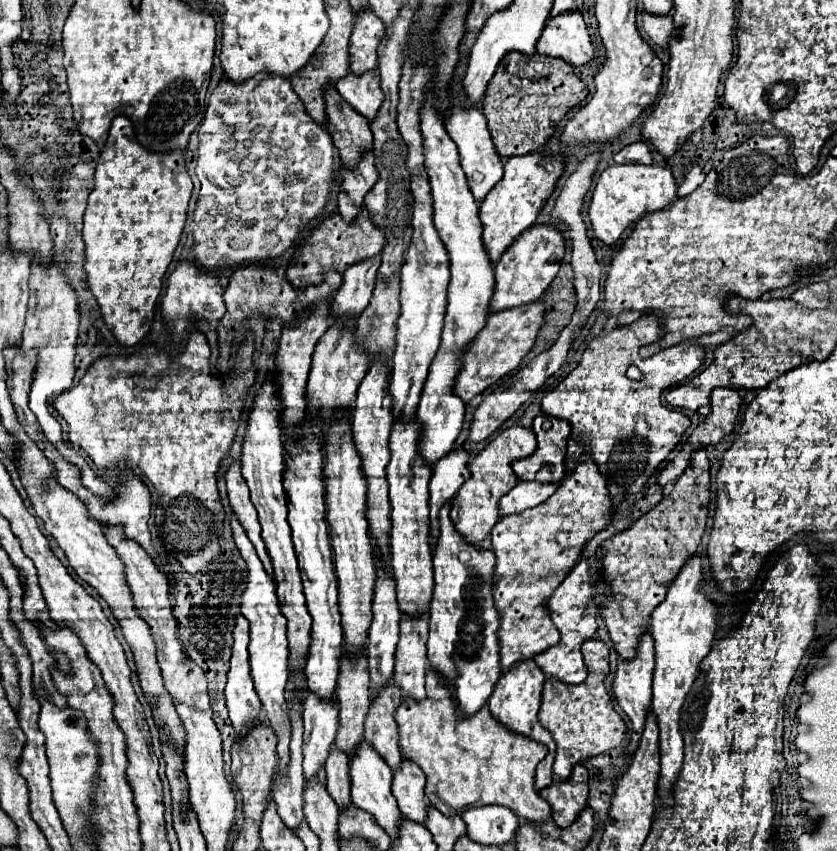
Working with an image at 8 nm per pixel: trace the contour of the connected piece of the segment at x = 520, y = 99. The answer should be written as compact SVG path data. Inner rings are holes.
M518 52L504 56L482 100L482 112L488 120L498 156L508 160L540 150L554 134L560 120L586 98L586 90L574 68L562 60L540 54L524 56Z

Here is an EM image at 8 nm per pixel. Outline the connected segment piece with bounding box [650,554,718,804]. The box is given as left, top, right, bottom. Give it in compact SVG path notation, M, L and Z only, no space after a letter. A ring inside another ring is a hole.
M692 554L684 566L680 568L674 582L668 586L666 598L654 608L650 616L650 632L656 648L656 666L654 666L654 682L652 682L652 710L658 718L660 728L660 780L658 780L658 796L662 804L672 804L670 788L680 772L682 756L684 756L684 740L678 732L680 708L684 704L686 694L690 692L692 682L696 680L700 660L710 652L718 606L706 596L702 590L704 572L702 572L702 556Z

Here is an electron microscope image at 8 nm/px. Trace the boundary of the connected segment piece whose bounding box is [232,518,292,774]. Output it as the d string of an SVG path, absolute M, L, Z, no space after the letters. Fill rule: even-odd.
M232 518L232 532L234 542L240 548L240 554L244 556L248 564L248 588L242 596L242 616L250 622L250 668L252 668L252 680L258 698L262 700L262 708L266 712L266 720L270 728L278 736L278 772L286 774L288 760L290 760L290 716L288 716L288 704L284 698L286 682L288 682L288 640L286 640L286 620L280 612L280 604L276 598L276 586L274 580L264 572L264 566L260 564L260 558L256 556L256 550L252 548L250 540L244 536L244 528L240 528L238 520Z

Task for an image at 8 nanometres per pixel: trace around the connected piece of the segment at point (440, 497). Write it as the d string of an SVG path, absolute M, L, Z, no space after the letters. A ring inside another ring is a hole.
M452 450L436 468L432 468L432 480L430 480L430 546L438 538L438 512L440 508L456 496L460 486L470 478L470 472L466 468L468 454Z

